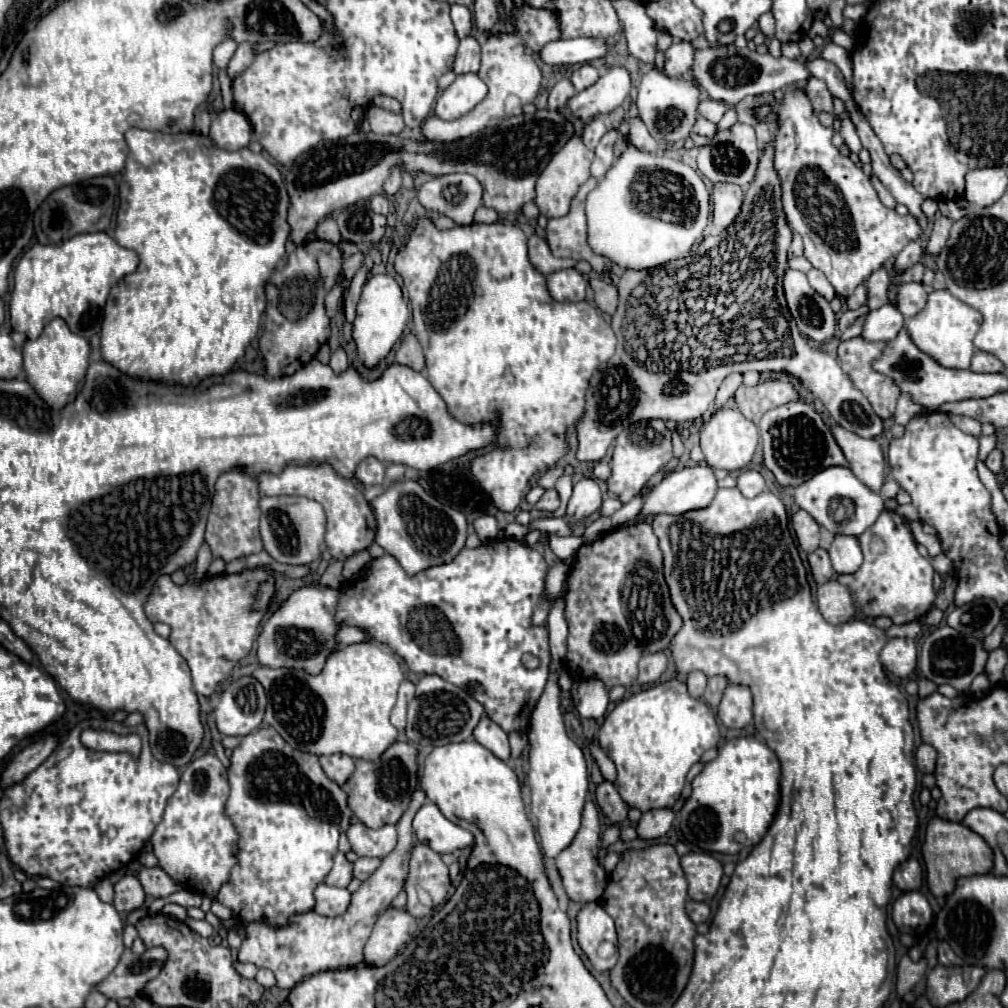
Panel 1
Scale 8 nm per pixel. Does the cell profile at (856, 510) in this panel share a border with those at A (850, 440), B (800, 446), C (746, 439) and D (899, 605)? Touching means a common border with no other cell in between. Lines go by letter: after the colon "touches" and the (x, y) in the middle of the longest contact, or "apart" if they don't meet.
A: touches (862, 481)
B: touches (817, 474)
C: apart
D: touches (872, 523)

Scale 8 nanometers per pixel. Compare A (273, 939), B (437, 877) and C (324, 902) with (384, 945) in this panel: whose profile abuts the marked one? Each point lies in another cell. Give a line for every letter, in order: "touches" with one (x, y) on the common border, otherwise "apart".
A: touches (371, 933)
B: touches (411, 914)
C: apart

